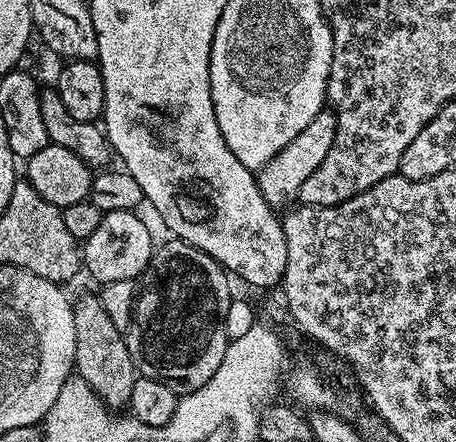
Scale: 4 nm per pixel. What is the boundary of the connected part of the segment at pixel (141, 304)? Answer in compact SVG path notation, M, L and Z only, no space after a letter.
M168 238L161 248L159 245L153 251L146 280L149 280L149 284L145 288L143 285L137 295L134 319L126 333L130 358L137 373L158 382L166 382L166 386L177 394L206 386L206 382L214 378L218 366L222 366L222 358L228 349L226 310L230 310L230 302L234 299L234 292L228 285L229 273L214 258L210 258L208 252L198 250L185 240Z

